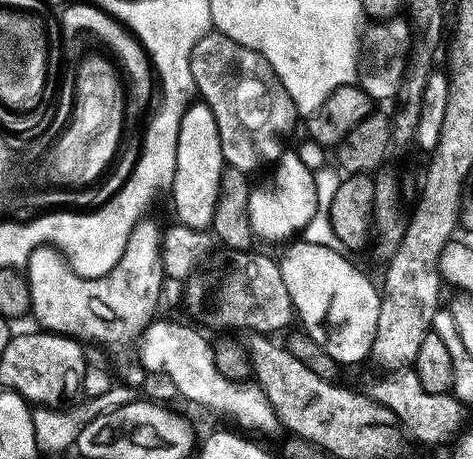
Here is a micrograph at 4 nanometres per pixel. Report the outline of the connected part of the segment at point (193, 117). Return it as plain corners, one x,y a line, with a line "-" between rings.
203,100
193,101
182,116
181,127
178,128
177,167
174,168
170,189
172,206
176,209
175,221
179,225
202,231
211,227
225,165
218,124
214,124
214,112
210,112

